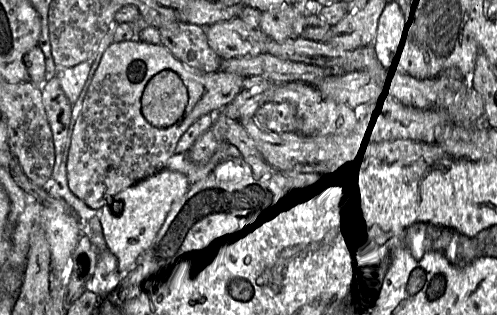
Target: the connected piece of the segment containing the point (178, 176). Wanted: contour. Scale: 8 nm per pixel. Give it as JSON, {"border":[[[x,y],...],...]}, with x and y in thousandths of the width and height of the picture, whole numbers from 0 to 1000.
{"border":[[[324,537],[300,562],[237,610],[199,663],[199,695],[219,794],[237,822],[243,889],[276,844],[280,813],[304,778],[328,714],[346,644],[380,597],[374,556],[358,543]]]}

